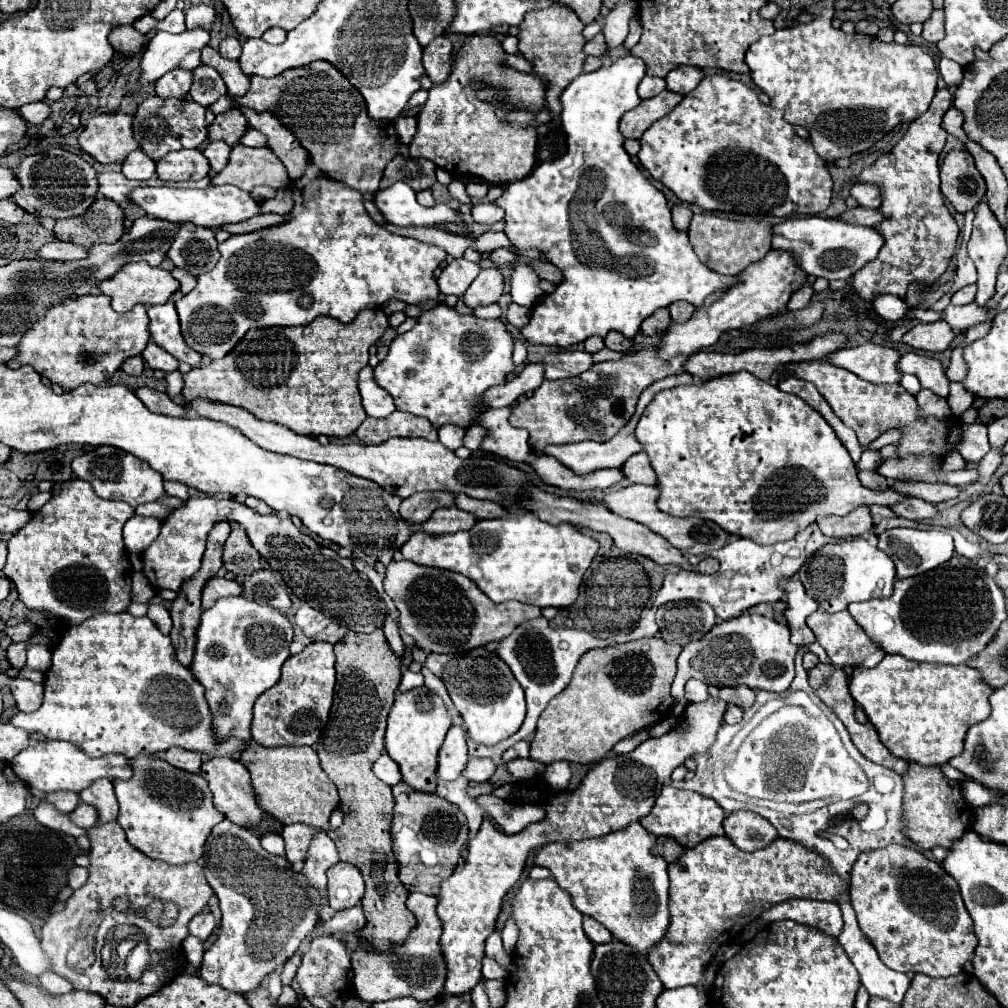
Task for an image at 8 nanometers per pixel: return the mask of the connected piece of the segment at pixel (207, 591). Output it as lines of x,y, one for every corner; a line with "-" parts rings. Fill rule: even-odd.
213,577
207,581
205,589
203,589
203,609
211,607
219,597
229,597
229,595
241,595
243,589
235,579
227,579
227,577

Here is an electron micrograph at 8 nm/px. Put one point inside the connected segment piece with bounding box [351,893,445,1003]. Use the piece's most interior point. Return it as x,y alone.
416,969

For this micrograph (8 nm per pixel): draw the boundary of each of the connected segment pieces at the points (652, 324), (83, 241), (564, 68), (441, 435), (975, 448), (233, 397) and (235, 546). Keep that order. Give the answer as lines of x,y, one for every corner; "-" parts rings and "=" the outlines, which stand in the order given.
657,309
653,315
649,315
643,323
641,323
641,333
643,335
659,335
665,333
671,325
671,315
669,309
=
97,197
81,217
59,219
53,235
59,241
71,241
81,247
89,247
91,243
115,243
123,235
123,211
111,199
=
553,3
545,9
537,9
537,11
529,11
523,19
523,23
519,25
519,51
525,59
529,59
535,65
535,73
541,75
549,87
547,87
547,107
553,113
561,111
561,103
559,103
559,95
561,91
583,71
583,45
585,39
581,35
583,31
583,23
579,21
579,17
565,5
=
441,427
438,429
438,440
447,447
447,449
457,449
463,445
463,437
465,437
465,431
461,427
=
981,423
961,425
961,439
957,441
955,449
967,463
977,463
991,449
987,441
987,427
=
365,309
351,323
341,323
337,319
321,315
305,327
251,329
223,359
213,361
201,369
191,369
187,375
183,375
183,399
193,401
197,397
203,397
215,403
243,407
251,415
257,415
257,419
279,423
299,435
327,435
345,439
367,417
357,389
357,373
367,365
369,347
385,333
387,327
387,315
381,309
=
233,525
231,535
223,547
223,567
237,575
237,577
249,577
253,571
261,569
261,555
253,549
251,541
247,539
247,533
243,527

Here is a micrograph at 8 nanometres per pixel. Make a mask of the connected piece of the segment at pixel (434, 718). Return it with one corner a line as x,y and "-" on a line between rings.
417,687
405,693
397,693
387,719
385,733
385,751
399,765
403,783
413,791
435,793
437,789
437,753
443,745
445,733
451,727
451,715
445,709
445,703
439,695
427,687

